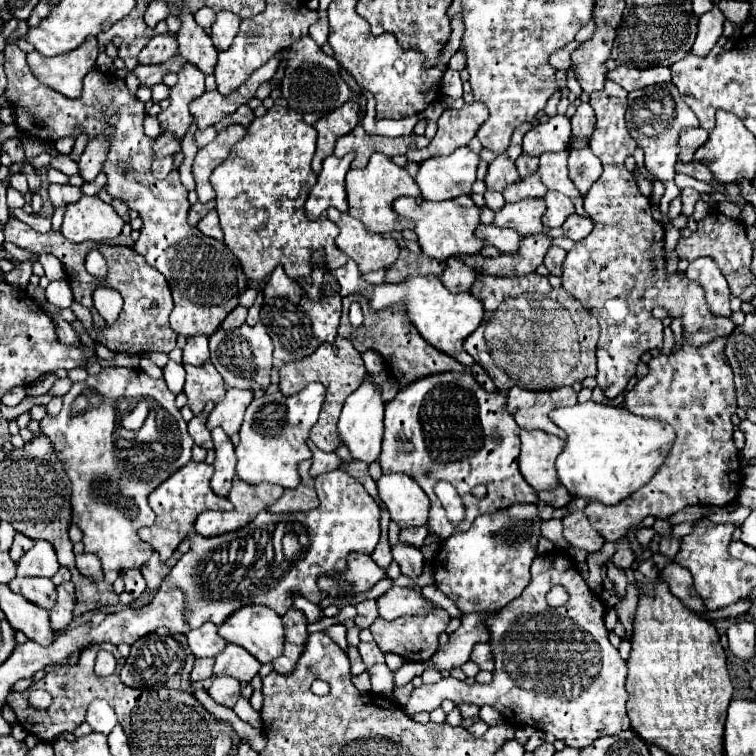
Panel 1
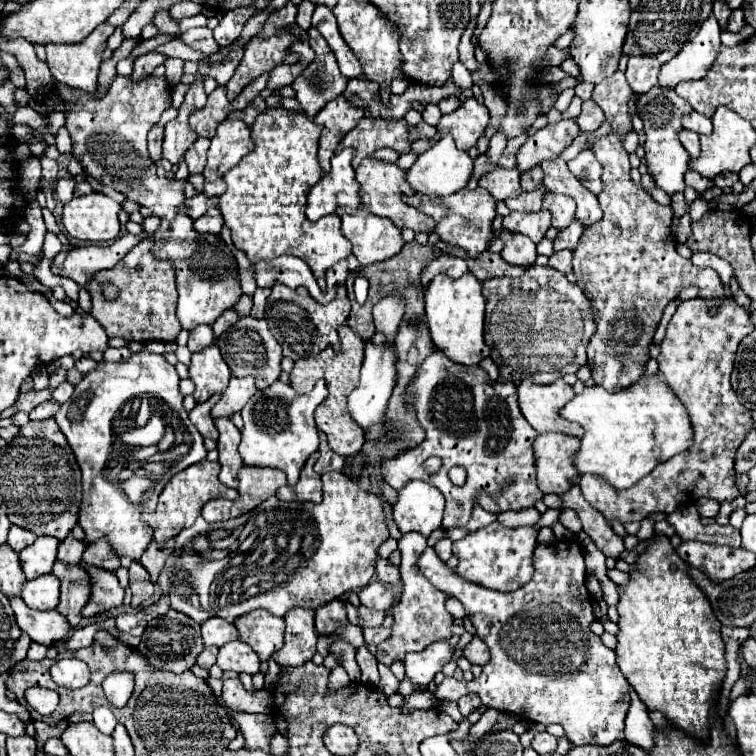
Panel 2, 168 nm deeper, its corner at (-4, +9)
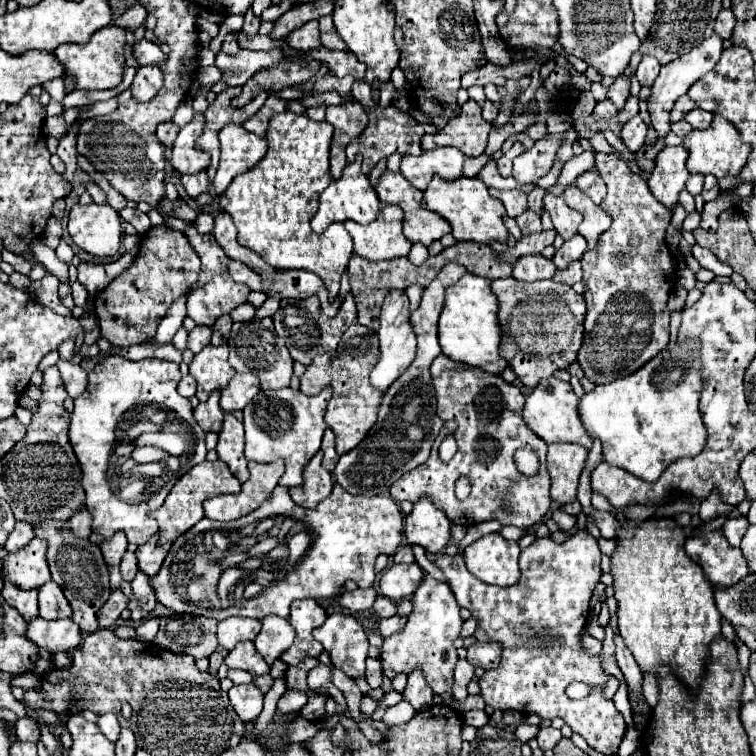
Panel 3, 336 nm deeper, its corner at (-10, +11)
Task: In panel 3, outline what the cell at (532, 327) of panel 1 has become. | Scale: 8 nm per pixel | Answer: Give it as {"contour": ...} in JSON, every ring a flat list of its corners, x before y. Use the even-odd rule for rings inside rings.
{"contour":[[513,276,493,280,491,288,499,300,499,354,509,362,509,368,525,386,533,388,539,378,549,378,555,370,567,368,577,360,577,352,583,344,583,316,581,310,577,310,577,316,571,306,585,304,583,294,555,280,521,282]]}

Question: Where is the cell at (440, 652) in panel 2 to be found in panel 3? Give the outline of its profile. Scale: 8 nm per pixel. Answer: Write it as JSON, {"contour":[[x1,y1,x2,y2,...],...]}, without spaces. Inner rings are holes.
{"contour":[[415,668,409,674,409,682,407,682,407,688,403,690,403,698,409,700,417,710,429,708,433,704,433,690,425,682,425,674,419,668]]}

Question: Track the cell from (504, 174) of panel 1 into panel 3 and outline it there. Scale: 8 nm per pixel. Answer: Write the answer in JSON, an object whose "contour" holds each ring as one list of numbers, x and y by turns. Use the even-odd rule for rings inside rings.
{"contour":[[489,188,489,194,497,200,503,202,505,210,509,216,519,216,519,212,525,212,527,210,527,194,523,190,495,190,495,188]]}

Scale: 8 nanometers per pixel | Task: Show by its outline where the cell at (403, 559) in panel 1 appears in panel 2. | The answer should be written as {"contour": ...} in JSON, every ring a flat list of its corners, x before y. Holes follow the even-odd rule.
{"contour":[[557,542,557,546,537,544,533,552,533,578,525,586,515,592,495,592,473,582,463,580,455,570,447,568,447,564,437,556,433,548,427,548,419,558,419,570,423,576,447,596,457,598,477,630,477,636,489,646,491,660,483,666,483,674,473,678,473,682,457,682,453,676,447,676,439,686,435,696,439,700,457,702,465,694,479,694,483,706,495,708,501,712,511,712,521,720,535,724,561,724,565,728,567,738,575,746,599,744,609,746,615,740,623,740,623,722,629,710,629,682,621,674,615,652,607,648,599,636,589,630,593,618,593,608,589,600,589,592,585,588,585,562,583,550,577,542]]}

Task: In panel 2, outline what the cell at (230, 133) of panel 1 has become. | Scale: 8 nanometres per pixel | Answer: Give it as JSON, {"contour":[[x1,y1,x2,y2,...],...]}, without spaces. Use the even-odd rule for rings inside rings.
{"contour":[[225,120,217,126,217,134,211,140,211,148,207,152,207,168,205,176,205,194,221,196,225,192,223,176,227,170,239,164,243,156,253,150,251,130,241,120]]}

